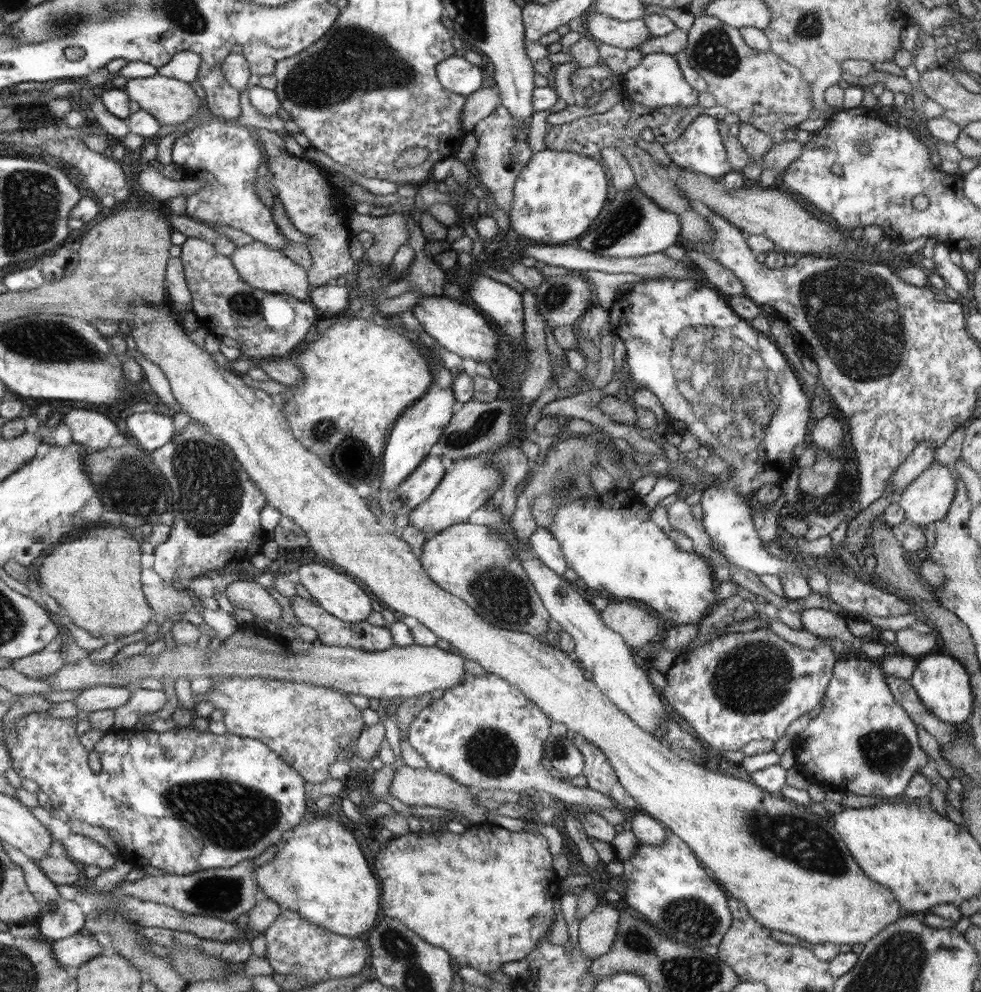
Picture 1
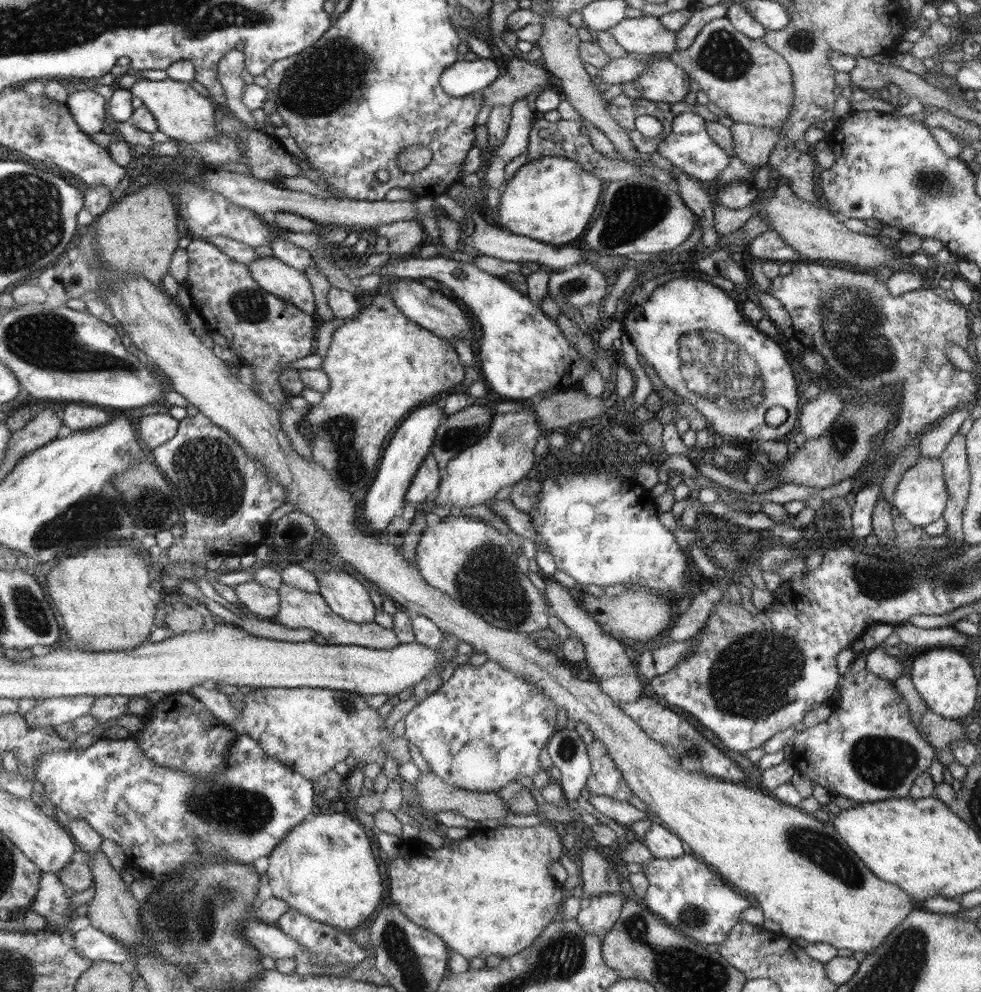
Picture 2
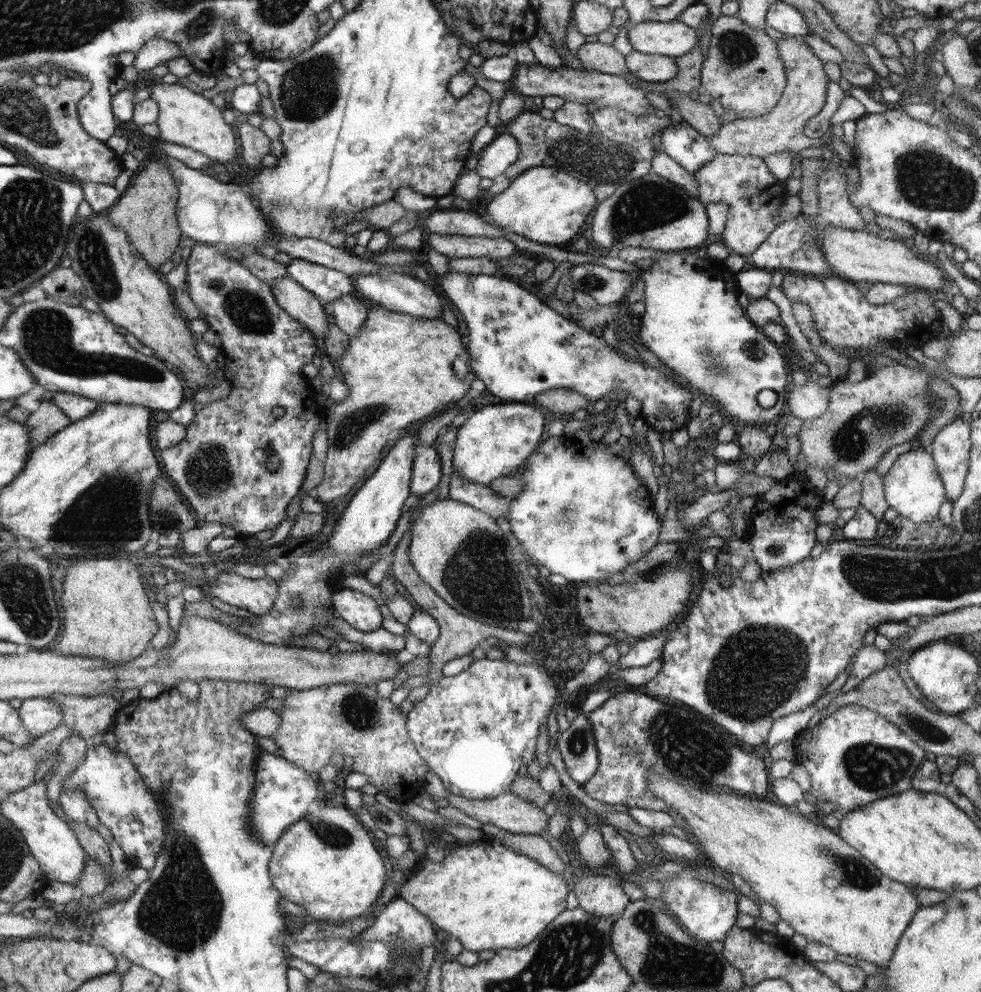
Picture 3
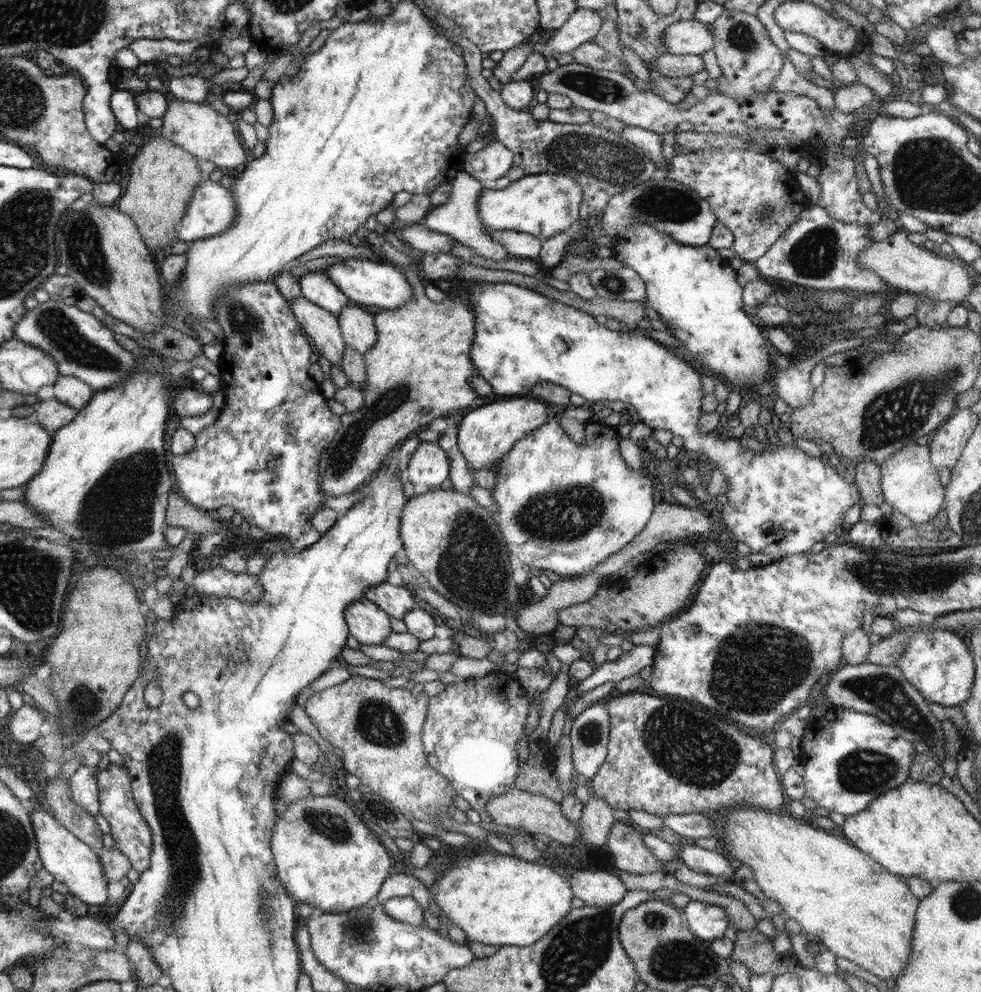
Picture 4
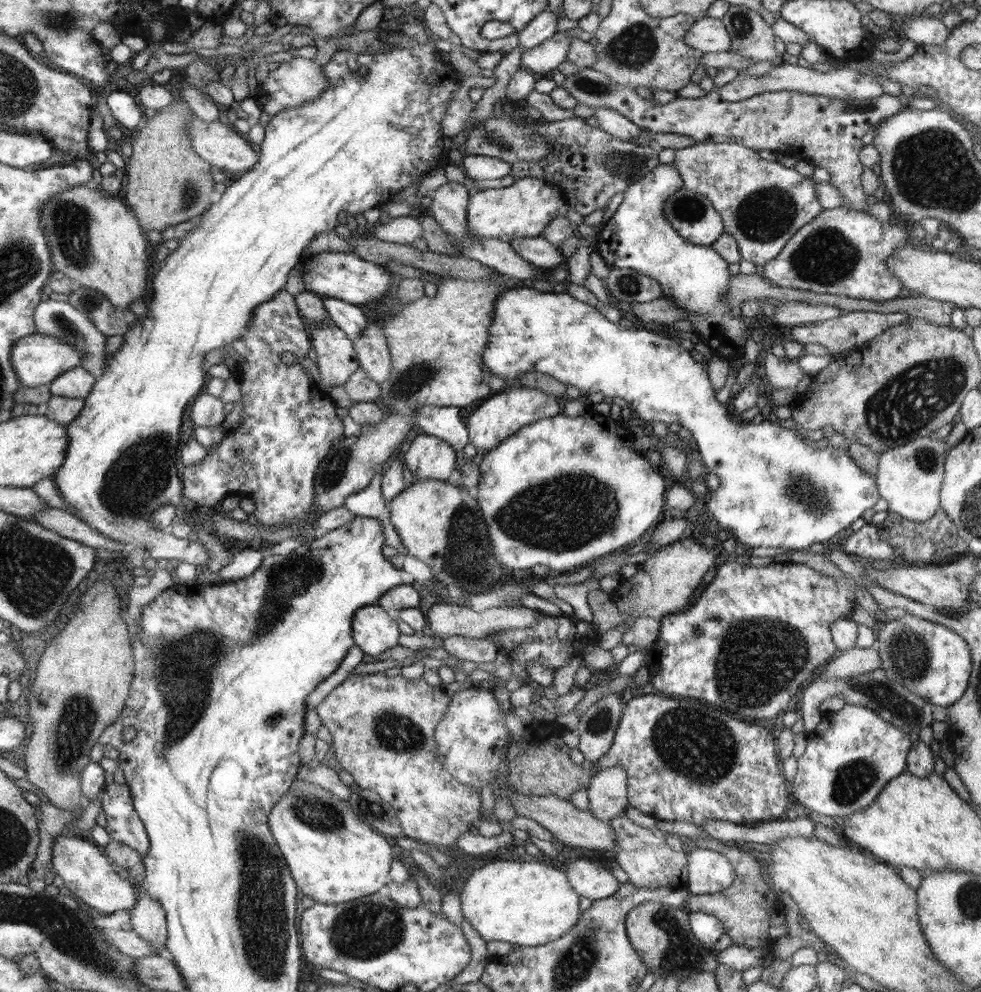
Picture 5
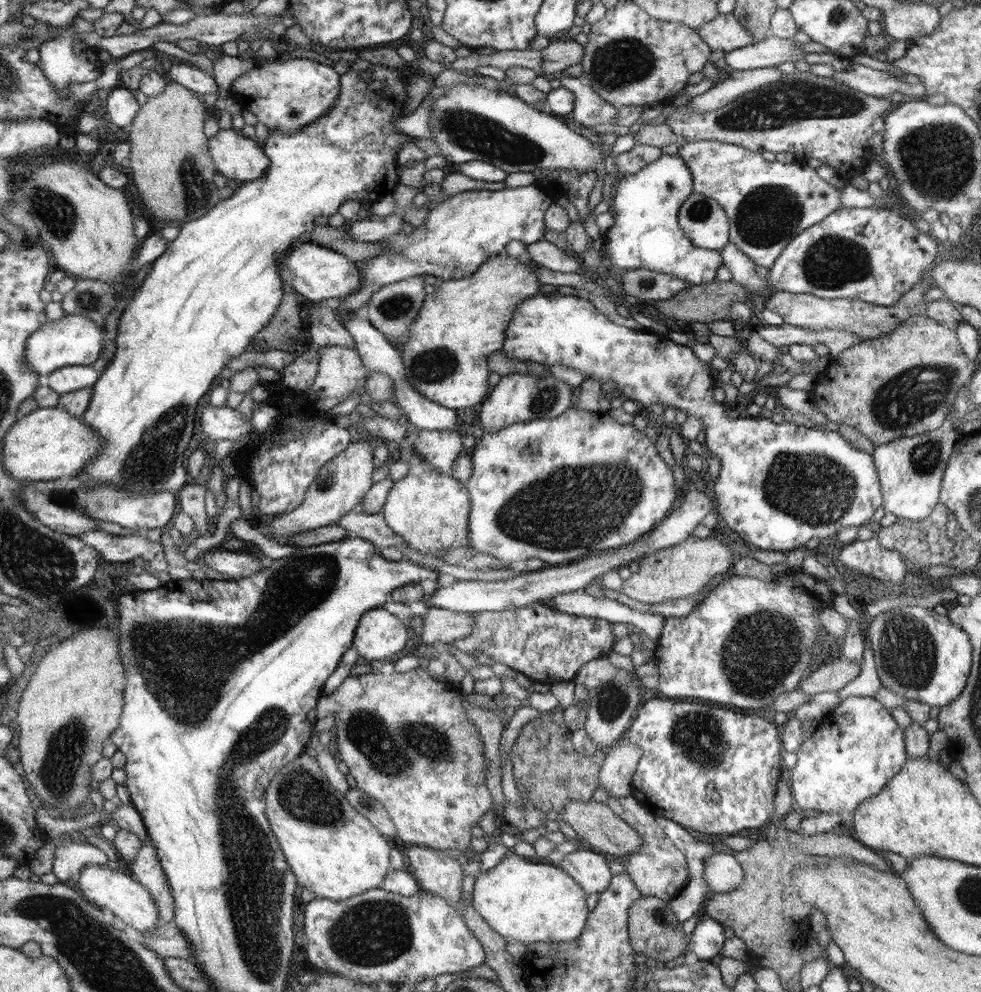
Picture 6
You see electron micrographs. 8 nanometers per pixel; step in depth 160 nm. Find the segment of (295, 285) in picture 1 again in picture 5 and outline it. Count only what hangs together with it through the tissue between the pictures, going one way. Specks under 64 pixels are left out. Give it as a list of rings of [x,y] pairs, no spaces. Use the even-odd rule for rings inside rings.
[[[334,321],[312,327],[311,337],[312,348],[314,348],[314,352],[317,352],[315,361],[321,372],[321,380],[318,386],[329,393],[334,387],[343,385],[356,368],[360,367],[354,341],[343,329],[338,328]]]

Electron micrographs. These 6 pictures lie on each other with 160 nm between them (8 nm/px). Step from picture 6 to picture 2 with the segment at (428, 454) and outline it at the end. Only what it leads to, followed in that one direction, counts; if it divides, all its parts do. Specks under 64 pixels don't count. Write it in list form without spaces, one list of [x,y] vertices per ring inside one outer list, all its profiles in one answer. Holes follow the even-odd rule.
[[[428,455],[405,496],[407,502],[419,505],[426,501],[434,501],[439,492],[439,484],[442,479],[443,471],[440,470],[438,461],[434,455]]]

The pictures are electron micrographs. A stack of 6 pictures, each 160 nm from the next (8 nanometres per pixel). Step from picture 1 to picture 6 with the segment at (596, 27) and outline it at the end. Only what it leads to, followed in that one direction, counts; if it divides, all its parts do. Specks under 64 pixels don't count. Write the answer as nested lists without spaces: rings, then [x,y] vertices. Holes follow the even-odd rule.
[[[732,13],[719,14],[697,32],[710,46],[711,51],[721,50],[730,53],[756,43],[751,30]]]

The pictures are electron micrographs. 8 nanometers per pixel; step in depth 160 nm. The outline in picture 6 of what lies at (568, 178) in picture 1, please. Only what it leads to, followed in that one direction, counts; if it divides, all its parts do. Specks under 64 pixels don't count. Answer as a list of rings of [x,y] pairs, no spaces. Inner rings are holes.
[[[534,185],[517,188],[505,187],[502,190],[495,191],[472,190],[449,196],[437,207],[429,210],[424,227],[416,228],[412,234],[405,234],[401,231],[389,240],[383,240],[387,250],[383,250],[383,253],[378,256],[371,256],[365,264],[360,264],[363,274],[363,286],[350,296],[340,298],[340,306],[334,312],[335,315],[341,322],[341,316],[344,313],[362,312],[363,305],[367,301],[366,298],[387,284],[425,274],[443,278],[444,281],[469,277],[486,260],[504,251],[506,244],[512,242],[512,240],[520,240],[526,246],[538,243],[546,235],[547,209],[553,202],[554,200],[543,189]]]

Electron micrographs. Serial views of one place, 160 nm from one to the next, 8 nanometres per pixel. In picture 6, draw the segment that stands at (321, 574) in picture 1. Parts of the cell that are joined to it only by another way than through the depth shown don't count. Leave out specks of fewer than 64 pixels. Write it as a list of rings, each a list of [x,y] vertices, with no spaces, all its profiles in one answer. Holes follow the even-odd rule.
[[[388,609],[368,611],[355,630],[355,649],[369,662],[392,657],[408,642],[408,628]]]

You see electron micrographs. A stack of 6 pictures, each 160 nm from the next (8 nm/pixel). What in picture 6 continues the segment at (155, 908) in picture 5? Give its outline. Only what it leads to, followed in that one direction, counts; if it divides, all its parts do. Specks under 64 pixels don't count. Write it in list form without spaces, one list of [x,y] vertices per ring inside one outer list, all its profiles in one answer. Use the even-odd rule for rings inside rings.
[[[149,838],[141,841],[141,849],[133,860],[134,864],[130,866],[130,870],[132,870],[132,876],[136,876],[136,880],[150,889],[151,895],[154,896],[155,904],[159,907],[158,923],[161,925],[173,920],[174,897],[160,866],[156,847]]]

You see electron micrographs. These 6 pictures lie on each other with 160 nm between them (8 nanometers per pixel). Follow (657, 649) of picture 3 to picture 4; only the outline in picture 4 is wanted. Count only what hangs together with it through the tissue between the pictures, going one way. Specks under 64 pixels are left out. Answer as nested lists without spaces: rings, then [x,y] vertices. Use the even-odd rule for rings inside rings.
[[[634,646],[630,652],[616,658],[616,660],[607,660],[599,667],[595,667],[594,672],[582,680],[579,684],[578,694],[584,694],[596,686],[600,686],[605,682],[618,682],[638,674],[643,668],[652,666],[656,652],[653,646]]]

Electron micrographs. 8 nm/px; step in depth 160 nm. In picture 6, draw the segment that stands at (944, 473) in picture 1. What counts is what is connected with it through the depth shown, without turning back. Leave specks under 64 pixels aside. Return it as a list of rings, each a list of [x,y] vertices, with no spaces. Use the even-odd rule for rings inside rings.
[[[940,428],[916,436],[902,437],[875,447],[871,454],[880,481],[883,506],[905,520],[920,521],[928,518],[938,505],[943,472],[954,452],[960,430]]]

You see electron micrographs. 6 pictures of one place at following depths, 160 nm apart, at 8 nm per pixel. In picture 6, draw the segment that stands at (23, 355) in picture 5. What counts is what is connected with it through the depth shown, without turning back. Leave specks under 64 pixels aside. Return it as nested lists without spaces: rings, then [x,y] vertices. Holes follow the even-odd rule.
[[[67,314],[58,322],[47,322],[39,331],[33,332],[26,344],[26,361],[32,372],[44,377],[51,372],[58,371],[64,367],[91,366],[103,352],[103,341],[105,337],[104,327],[96,324],[94,320],[88,320],[86,316]]]

